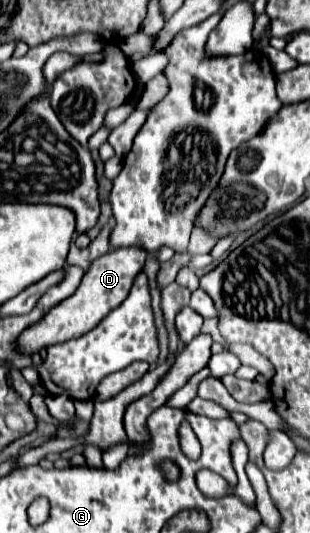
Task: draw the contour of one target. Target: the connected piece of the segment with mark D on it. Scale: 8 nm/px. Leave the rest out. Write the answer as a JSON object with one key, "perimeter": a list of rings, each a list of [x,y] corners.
{"perimeter":[[[132,246],[132,248],[112,250],[112,252],[96,258],[90,264],[88,272],[84,274],[80,288],[70,298],[66,298],[64,302],[54,306],[48,312],[48,316],[44,316],[38,324],[34,324],[34,326],[30,326],[28,330],[22,332],[22,336],[18,340],[20,350],[24,350],[26,354],[32,354],[32,352],[38,352],[46,346],[78,338],[78,336],[90,332],[92,328],[96,328],[108,312],[112,312],[120,302],[124,302],[124,298],[128,296],[128,292],[132,288],[134,278],[144,268],[146,256],[148,256],[148,252],[142,246]]]}

